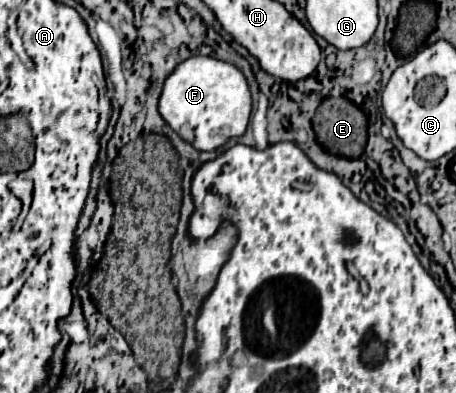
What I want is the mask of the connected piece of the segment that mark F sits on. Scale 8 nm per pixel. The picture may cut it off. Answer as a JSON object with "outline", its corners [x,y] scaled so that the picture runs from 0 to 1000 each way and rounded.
{"outline":[[[421,142],[395,158],[364,198],[346,254],[346,290],[430,382],[474,382],[496,356],[531,346],[553,280],[535,188],[500,158],[461,142]]]}

